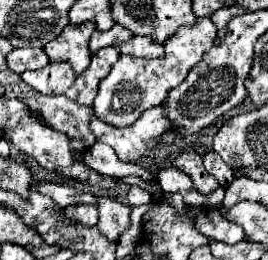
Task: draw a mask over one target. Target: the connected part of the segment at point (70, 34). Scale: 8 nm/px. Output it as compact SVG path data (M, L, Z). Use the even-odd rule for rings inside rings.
M94 22L80 26L66 26L62 34L44 46L50 62L68 62L76 74L82 74L90 66L88 40L94 32Z

